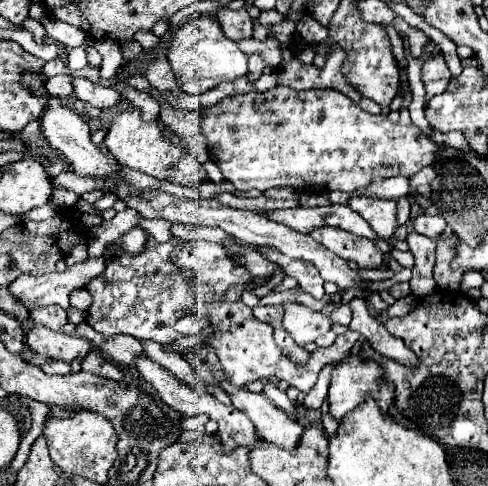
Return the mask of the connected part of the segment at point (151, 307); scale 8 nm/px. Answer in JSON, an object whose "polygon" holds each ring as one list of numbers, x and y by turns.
{"polygon":[[148,236,144,256,116,256,116,260,108,260,108,268,96,276,92,284,86,284,94,298,86,322,104,336,130,334,160,344,180,340,182,334,174,330,174,324,184,316,184,308,192,304,192,292,188,292,188,276,180,276,170,264,172,244,178,242,178,238,170,238,168,242,158,244]]}

